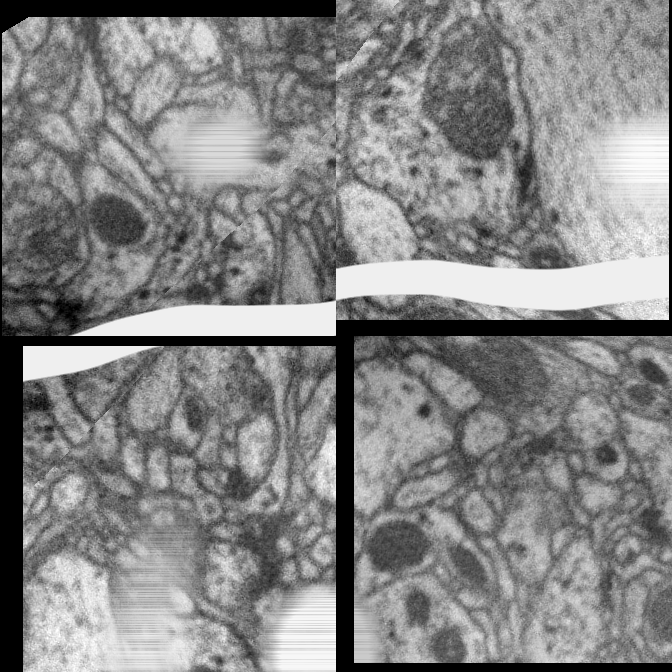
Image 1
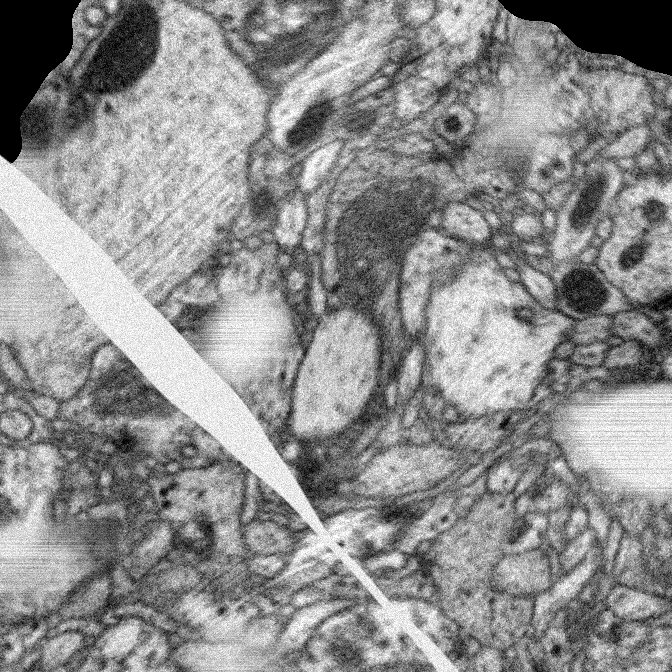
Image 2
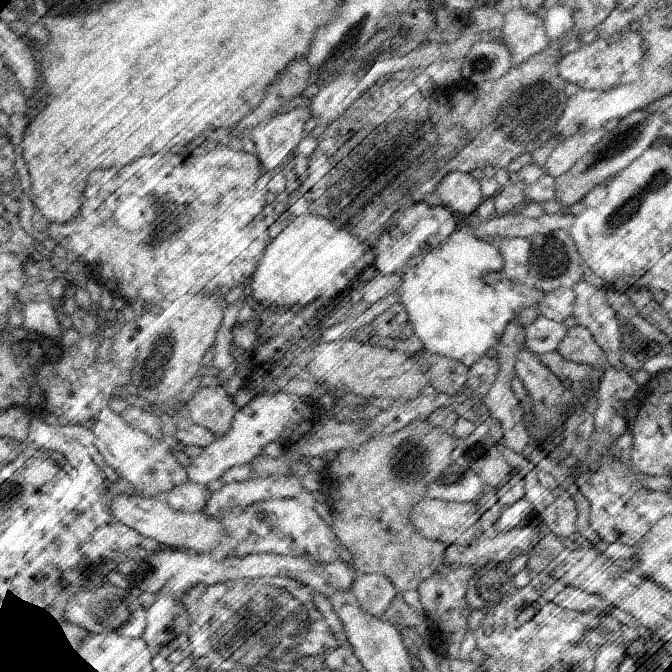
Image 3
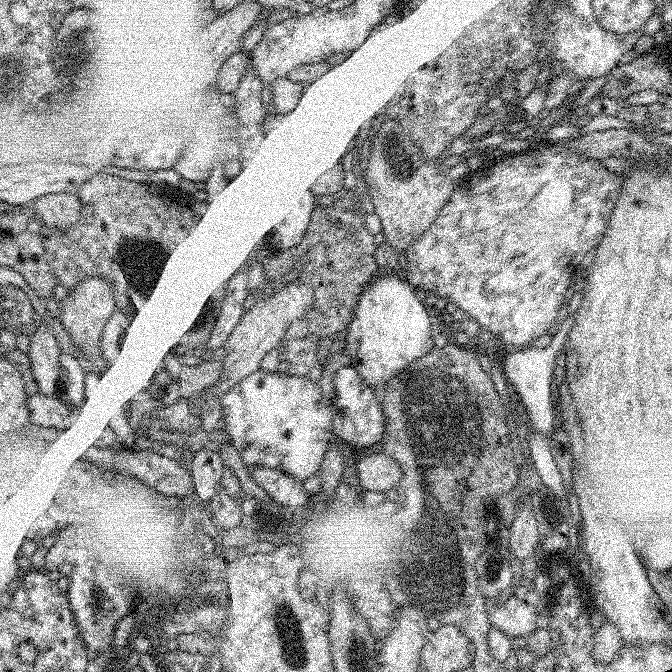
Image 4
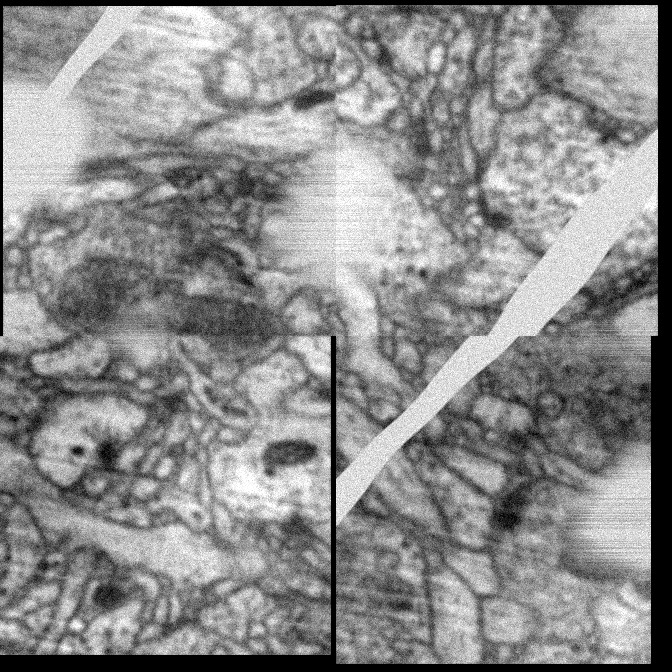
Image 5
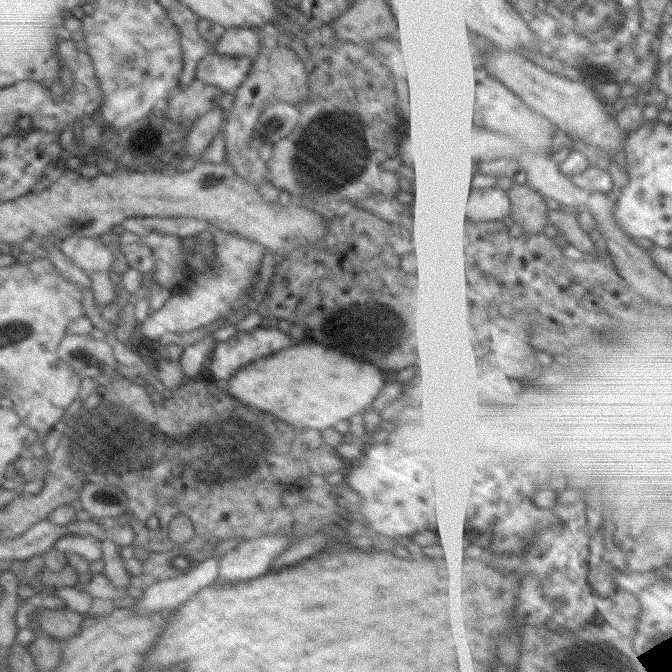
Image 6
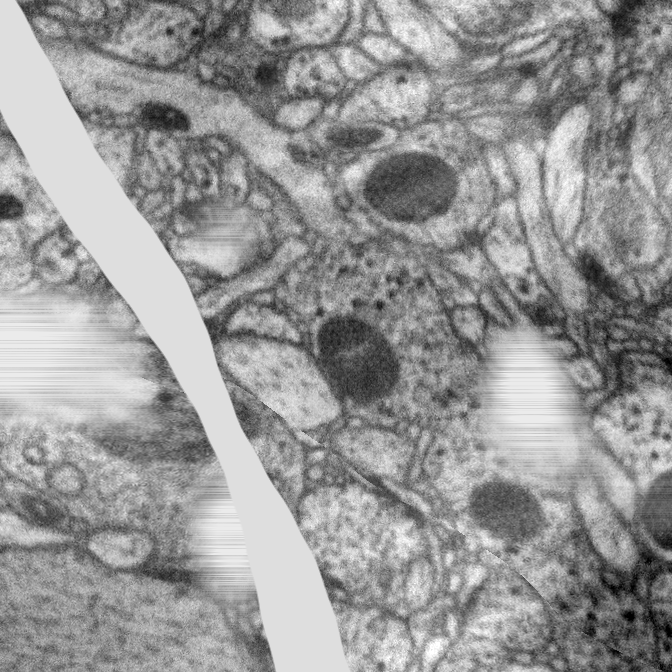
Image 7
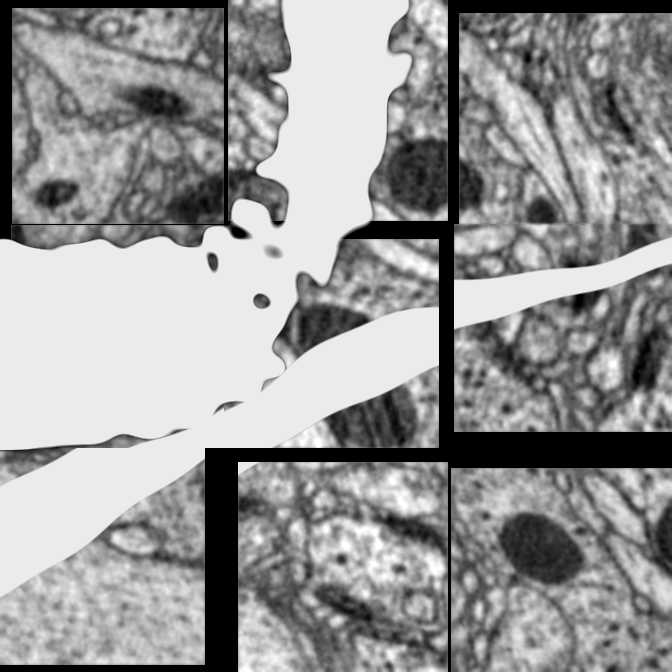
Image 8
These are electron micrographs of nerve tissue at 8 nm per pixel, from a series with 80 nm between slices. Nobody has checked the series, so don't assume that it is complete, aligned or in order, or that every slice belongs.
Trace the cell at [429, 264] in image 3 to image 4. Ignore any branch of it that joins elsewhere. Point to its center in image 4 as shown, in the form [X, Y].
[273, 418]

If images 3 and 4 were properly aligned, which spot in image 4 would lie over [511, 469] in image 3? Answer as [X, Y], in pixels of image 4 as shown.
[128, 413]

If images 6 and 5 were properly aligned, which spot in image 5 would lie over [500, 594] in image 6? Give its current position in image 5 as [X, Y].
[584, 64]

